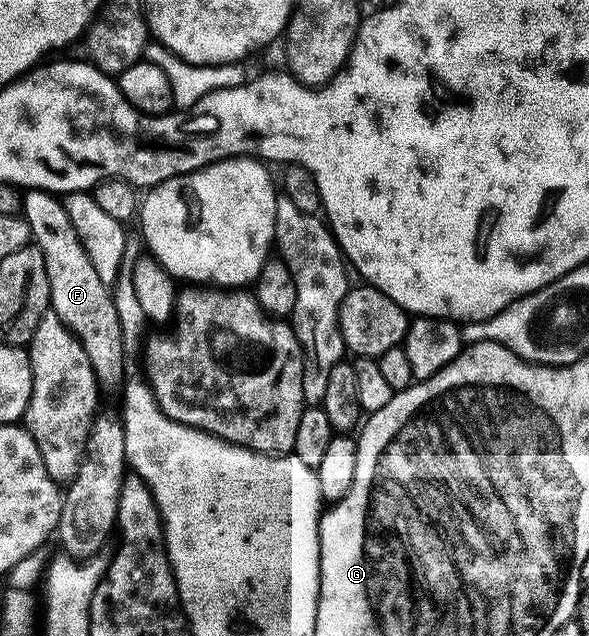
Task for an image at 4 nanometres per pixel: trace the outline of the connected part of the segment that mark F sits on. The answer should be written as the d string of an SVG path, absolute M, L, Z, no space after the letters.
M28 189L24 193L22 216L32 232L31 240L46 259L46 275L50 279L52 296L51 312L80 342L97 382L108 389L116 384L119 386L125 380L124 333L120 330L120 313L104 286L107 285L105 278L98 275L94 263L86 255L70 223L70 215L66 215L63 200L42 189Z

